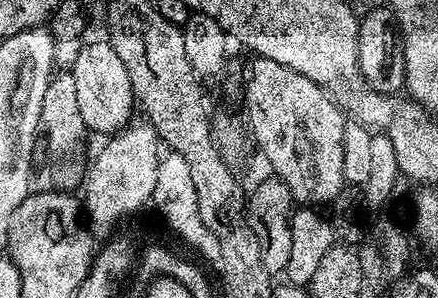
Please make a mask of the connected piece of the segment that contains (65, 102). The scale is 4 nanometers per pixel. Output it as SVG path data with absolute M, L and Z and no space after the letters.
M63 69L63 72L60 70L51 76L49 89L45 89L45 101L41 101L40 121L45 132L45 141L47 137L48 145L55 150L51 155L50 186L56 191L74 192L85 179L85 168L89 163L89 132L81 117L81 109L77 105L77 88L70 70Z

